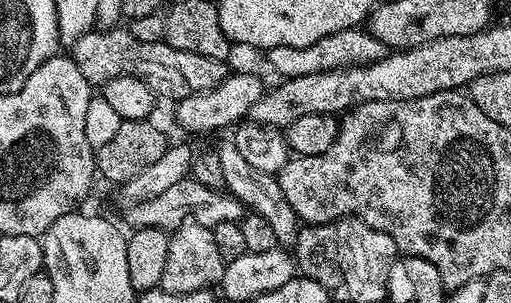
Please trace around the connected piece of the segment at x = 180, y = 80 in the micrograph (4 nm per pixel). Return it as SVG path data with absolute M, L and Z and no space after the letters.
M126 28L90 30L75 40L72 50L73 60L84 80L88 80L94 88L101 88L108 80L116 80L116 76L136 76L151 86L155 95L162 97L163 94L166 98L177 100L216 88L228 77L227 63L221 58L196 56L196 52L180 52L180 48L172 48L164 40L141 42Z

